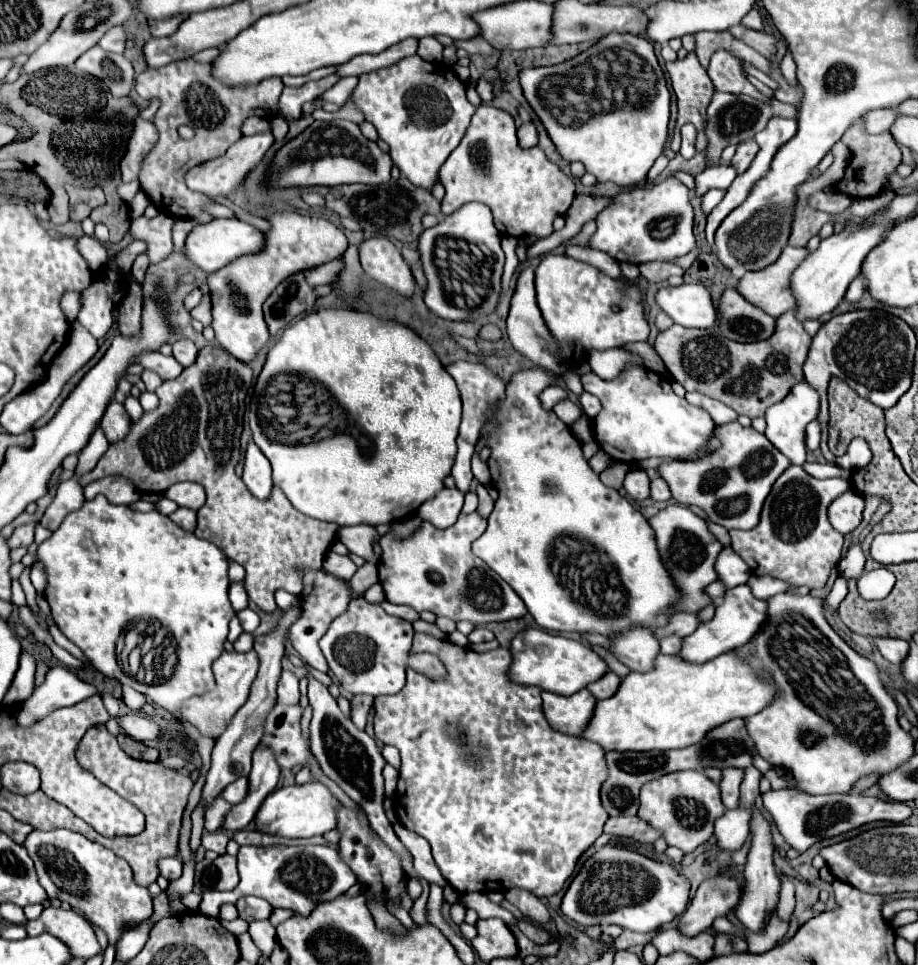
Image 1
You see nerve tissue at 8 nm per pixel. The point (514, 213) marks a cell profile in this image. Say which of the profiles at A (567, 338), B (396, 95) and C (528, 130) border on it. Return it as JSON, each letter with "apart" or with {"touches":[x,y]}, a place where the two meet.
{"A":"apart","B":{"touches":[457,144]},"C":{"touches":[520,145]}}

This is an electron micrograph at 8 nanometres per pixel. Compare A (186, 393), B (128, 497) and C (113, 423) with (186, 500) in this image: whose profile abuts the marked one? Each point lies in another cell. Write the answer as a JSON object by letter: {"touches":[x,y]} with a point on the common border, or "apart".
{"A":{"touches":[194,482]},"B":"apart","C":"apart"}

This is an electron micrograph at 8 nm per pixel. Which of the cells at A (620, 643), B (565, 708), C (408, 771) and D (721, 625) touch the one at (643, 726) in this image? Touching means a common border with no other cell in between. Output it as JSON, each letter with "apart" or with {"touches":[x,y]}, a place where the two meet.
{"A":{"touches":[647,670]},"B":{"touches":[590,719]},"C":{"touches":[593,741]},"D":{"touches":[704,661]}}

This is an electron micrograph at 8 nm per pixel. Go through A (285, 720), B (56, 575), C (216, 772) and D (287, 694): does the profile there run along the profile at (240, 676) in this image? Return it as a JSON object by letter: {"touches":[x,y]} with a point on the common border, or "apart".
{"A":"apart","B":{"touches":[200,695]},"C":{"touches":[248,693]},"D":"apart"}

